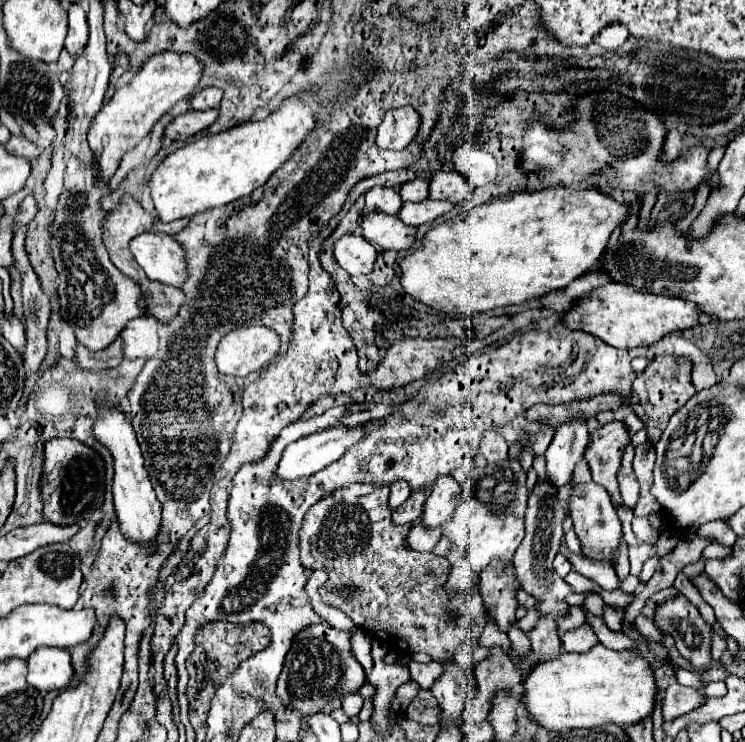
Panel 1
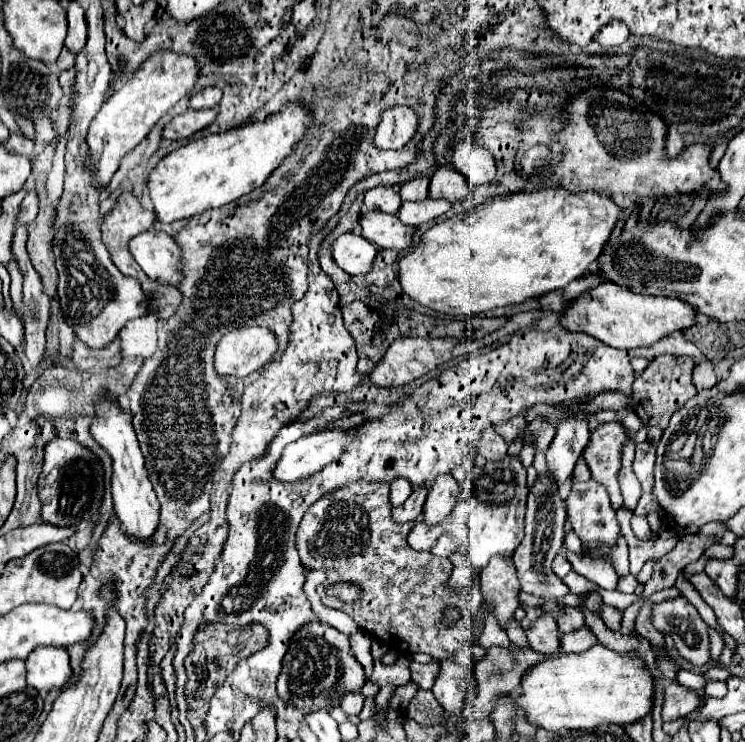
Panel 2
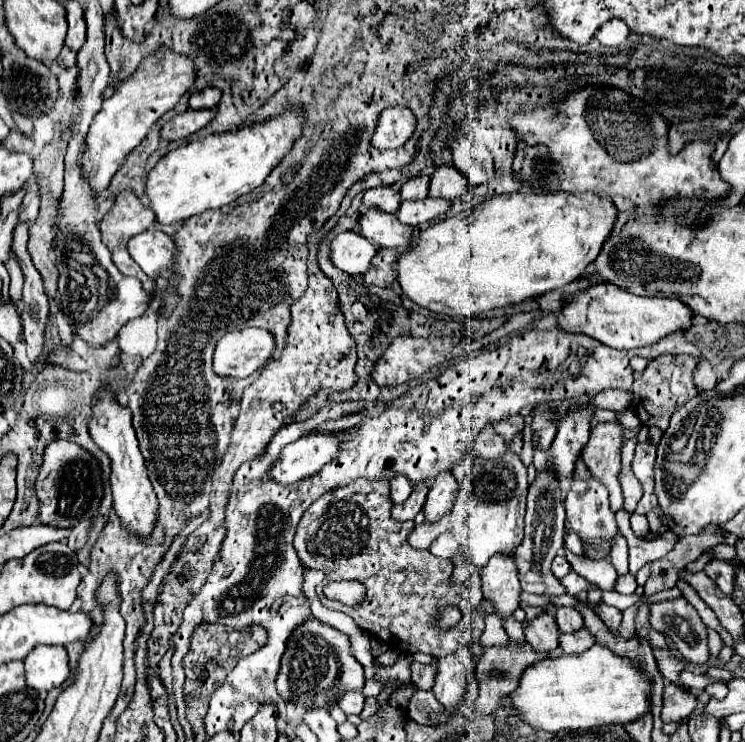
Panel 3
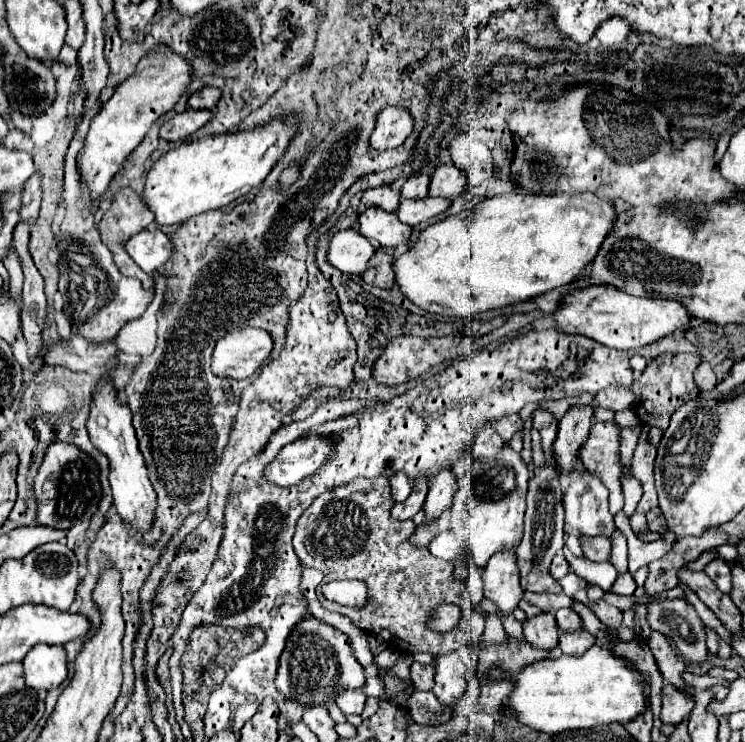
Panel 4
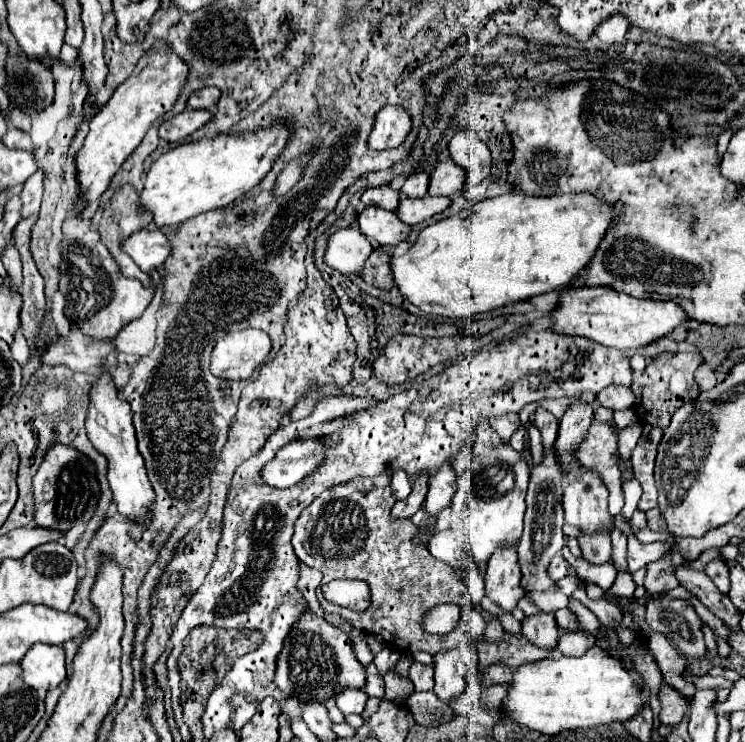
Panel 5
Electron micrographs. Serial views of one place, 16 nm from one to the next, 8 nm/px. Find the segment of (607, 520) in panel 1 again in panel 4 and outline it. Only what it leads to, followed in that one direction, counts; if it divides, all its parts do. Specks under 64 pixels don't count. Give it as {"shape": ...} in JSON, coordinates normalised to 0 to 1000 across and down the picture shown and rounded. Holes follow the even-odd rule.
{"shape":[[[768,631],[762,639],[765,655],[757,663],[757,690],[760,690],[760,704],[773,712],[781,722],[821,722],[827,714],[824,709],[824,695],[816,687],[816,658],[805,650],[805,644],[792,636],[792,633],[773,633]]]}

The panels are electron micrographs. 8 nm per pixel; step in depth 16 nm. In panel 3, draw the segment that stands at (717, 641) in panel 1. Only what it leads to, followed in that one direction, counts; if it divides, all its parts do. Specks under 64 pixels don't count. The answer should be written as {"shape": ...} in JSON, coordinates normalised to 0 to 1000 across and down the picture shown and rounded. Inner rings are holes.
{"shape":[[[950,848],[950,872],[953,876],[954,884],[962,887],[965,884],[968,872],[969,872],[969,861],[960,849]]]}

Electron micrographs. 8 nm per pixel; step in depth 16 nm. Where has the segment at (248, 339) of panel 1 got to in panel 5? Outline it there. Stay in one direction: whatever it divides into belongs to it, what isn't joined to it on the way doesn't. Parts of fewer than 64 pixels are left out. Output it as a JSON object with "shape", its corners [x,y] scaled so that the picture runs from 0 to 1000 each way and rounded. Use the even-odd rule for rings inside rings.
{"shape":[[[341,442],[306,447],[295,456],[282,480],[282,501],[303,512],[330,512],[352,493],[365,469],[362,456]]]}

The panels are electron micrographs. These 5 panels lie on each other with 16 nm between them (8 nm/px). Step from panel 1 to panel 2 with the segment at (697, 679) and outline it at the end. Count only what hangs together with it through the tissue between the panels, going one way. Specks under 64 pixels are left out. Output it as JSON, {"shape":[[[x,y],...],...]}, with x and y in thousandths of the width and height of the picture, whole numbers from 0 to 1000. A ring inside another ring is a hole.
{"shape":[[[913,903],[910,906],[910,919],[914,923],[918,923],[921,926],[928,926],[932,930],[941,930],[948,926],[948,923],[952,920],[944,910],[936,910],[922,903]]]}

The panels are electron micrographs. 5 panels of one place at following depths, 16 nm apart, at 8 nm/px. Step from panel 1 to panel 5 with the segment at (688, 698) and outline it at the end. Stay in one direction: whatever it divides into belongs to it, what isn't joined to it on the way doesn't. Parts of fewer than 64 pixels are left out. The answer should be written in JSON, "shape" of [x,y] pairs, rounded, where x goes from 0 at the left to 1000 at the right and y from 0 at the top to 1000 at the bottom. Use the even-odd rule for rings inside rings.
{"shape":[[[889,922],[883,941],[886,941],[886,965],[883,968],[886,968],[886,976],[891,976],[891,978],[902,978],[902,976],[913,973],[915,965],[929,951],[926,943],[921,943],[902,925],[894,925],[894,922]]]}

